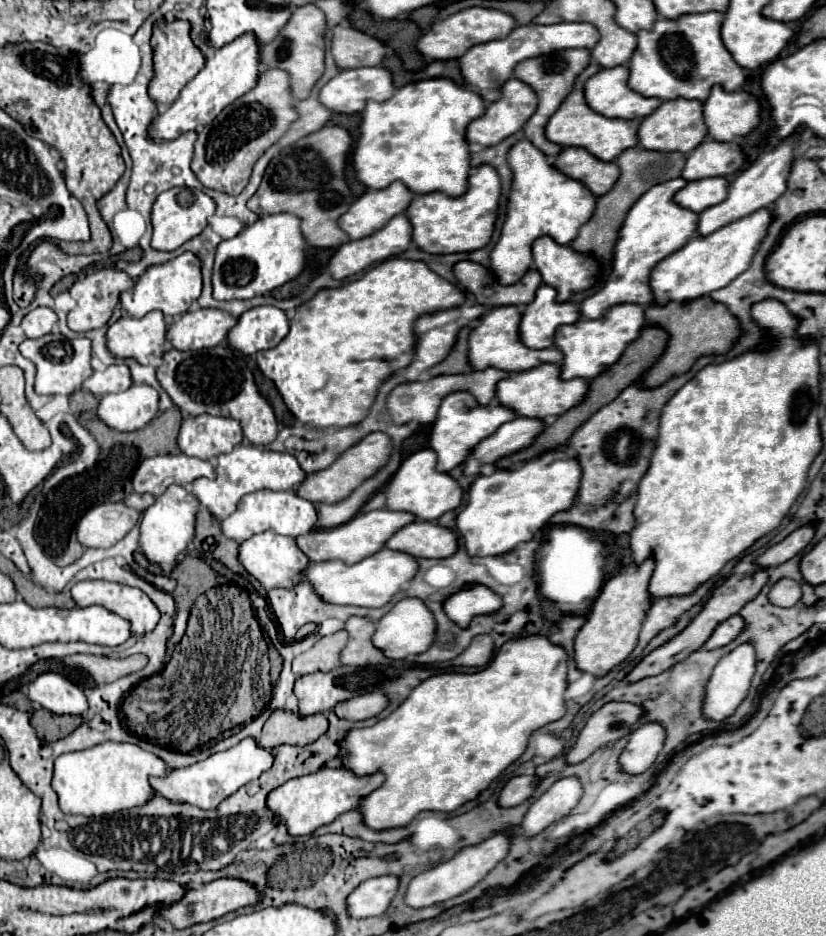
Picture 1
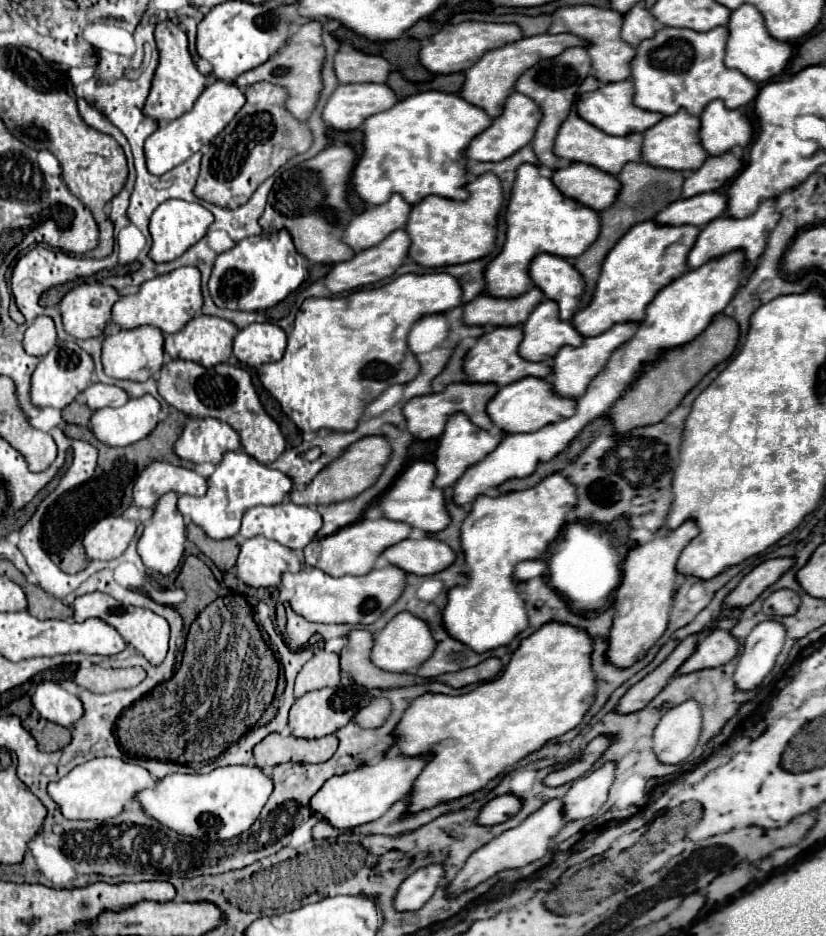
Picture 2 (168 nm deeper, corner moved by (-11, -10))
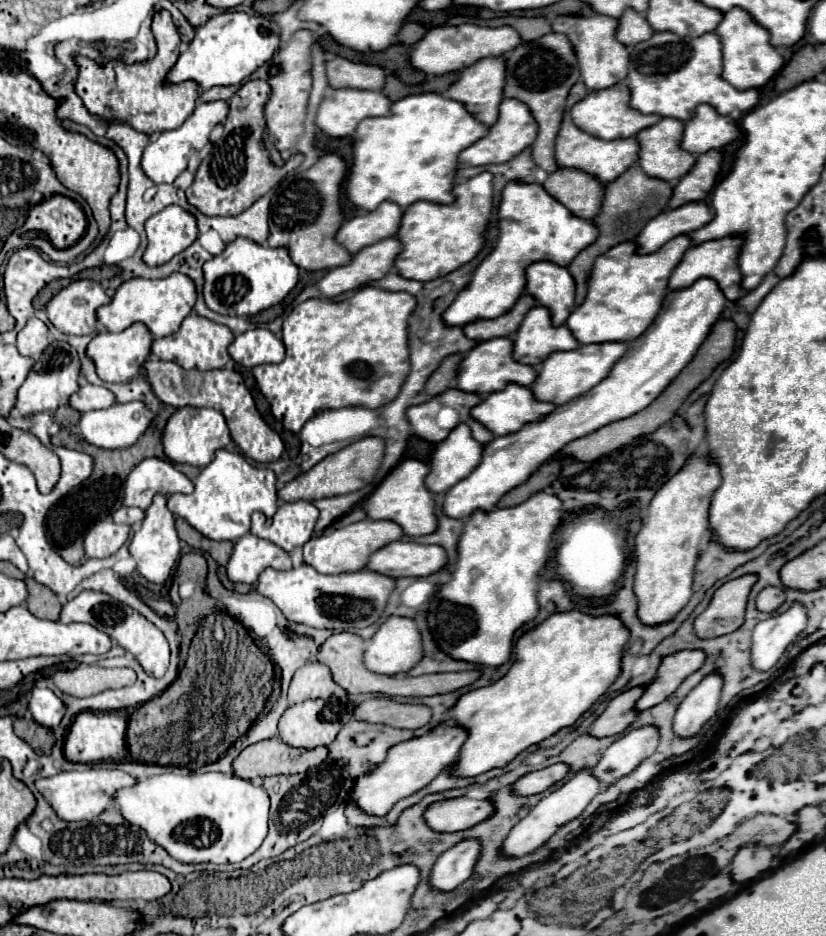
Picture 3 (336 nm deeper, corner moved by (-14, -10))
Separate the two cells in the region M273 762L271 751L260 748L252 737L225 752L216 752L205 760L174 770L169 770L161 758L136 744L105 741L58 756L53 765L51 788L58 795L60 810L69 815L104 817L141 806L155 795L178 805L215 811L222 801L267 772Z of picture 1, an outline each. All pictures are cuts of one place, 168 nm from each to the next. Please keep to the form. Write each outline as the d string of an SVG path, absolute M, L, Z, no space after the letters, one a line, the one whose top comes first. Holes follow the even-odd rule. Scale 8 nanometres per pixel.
M252 737L245 738L225 752L216 752L190 766L169 770L166 776L150 777L149 783L154 795L165 798L166 801L178 805L196 806L200 810L215 811L230 796L241 790L250 782L257 780L264 772L273 766L274 755L269 750L263 750Z
M105 741L58 756L53 765L51 788L58 795L58 807L64 814L104 817L146 803L155 796L150 777L163 777L168 771L161 758L136 744Z

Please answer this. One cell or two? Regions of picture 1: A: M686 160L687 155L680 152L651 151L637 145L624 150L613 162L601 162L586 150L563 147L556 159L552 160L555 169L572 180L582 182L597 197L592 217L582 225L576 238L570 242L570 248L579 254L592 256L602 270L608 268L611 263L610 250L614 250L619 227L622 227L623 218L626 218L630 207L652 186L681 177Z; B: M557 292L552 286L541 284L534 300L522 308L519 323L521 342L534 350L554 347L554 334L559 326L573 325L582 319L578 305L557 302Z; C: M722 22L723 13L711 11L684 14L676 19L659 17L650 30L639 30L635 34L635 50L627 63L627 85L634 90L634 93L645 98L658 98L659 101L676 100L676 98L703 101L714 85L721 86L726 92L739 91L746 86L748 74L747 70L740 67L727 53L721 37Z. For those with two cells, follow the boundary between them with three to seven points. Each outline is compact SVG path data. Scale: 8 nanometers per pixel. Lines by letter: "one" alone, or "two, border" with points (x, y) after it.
A: two, border (613, 162), (618, 168), (618, 177), (610, 189), (597, 197)
B: one
C: one

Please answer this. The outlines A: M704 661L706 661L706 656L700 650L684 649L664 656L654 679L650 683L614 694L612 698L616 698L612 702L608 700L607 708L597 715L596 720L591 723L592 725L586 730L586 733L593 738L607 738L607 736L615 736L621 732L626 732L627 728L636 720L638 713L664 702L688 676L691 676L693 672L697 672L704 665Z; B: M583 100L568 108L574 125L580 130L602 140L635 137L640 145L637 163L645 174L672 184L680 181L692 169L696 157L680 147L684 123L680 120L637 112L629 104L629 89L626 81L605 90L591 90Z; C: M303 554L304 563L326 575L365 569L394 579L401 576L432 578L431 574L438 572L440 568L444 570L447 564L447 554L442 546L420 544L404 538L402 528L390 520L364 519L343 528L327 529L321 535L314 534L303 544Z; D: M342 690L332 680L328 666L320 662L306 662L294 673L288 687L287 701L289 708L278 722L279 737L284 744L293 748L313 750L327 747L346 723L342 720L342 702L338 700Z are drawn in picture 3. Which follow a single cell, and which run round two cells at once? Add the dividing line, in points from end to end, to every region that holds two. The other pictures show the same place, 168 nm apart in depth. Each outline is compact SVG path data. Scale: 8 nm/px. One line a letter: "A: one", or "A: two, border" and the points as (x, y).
A: two, border (645, 685), (633, 706), (638, 712)
B: two, border (661, 117), (650, 126), (641, 129), (634, 136)
C: two, border (403, 538), (393, 540), (376, 550), (368, 558), (365, 568)
D: two, border (337, 696), (332, 695), (325, 699), (305, 699), (289, 705)

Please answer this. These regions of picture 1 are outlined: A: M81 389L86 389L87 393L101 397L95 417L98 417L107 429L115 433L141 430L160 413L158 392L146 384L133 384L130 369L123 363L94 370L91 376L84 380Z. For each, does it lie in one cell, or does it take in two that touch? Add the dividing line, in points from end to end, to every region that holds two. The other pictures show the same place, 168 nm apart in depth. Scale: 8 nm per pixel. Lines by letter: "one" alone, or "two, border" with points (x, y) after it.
A: two, border (132, 384), (123, 390), (105, 393), (101, 397)

